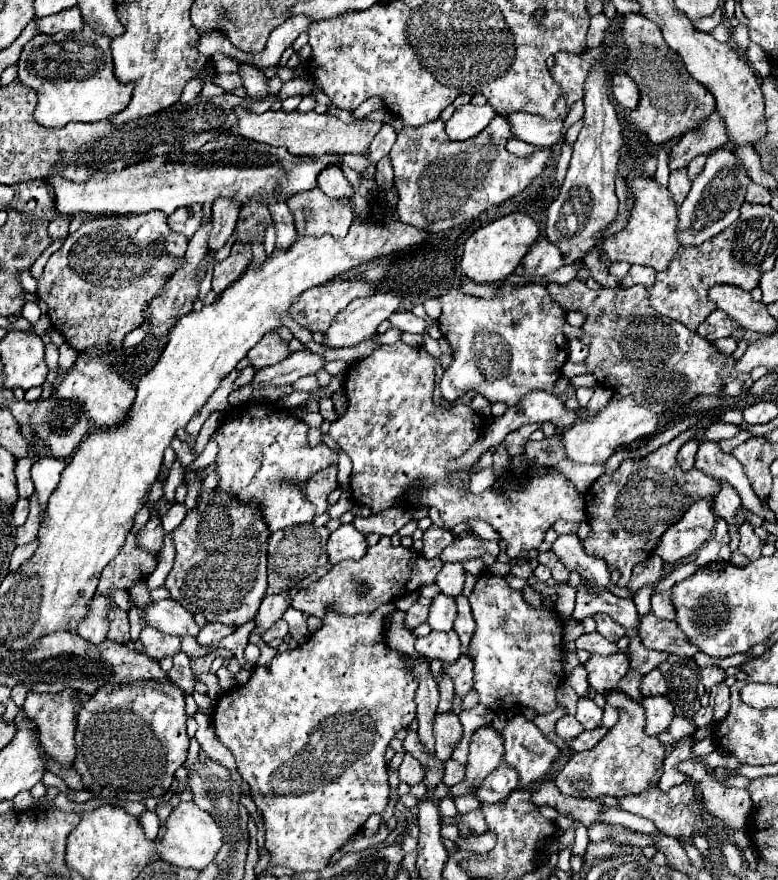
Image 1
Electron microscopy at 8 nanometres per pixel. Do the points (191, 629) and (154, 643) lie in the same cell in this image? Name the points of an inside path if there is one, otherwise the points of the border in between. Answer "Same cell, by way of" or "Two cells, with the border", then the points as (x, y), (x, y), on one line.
Two cells, with the border (148, 625), (152, 626), (153, 628), (157, 628), (157, 630), (160, 630), (165, 634), (182, 637)

